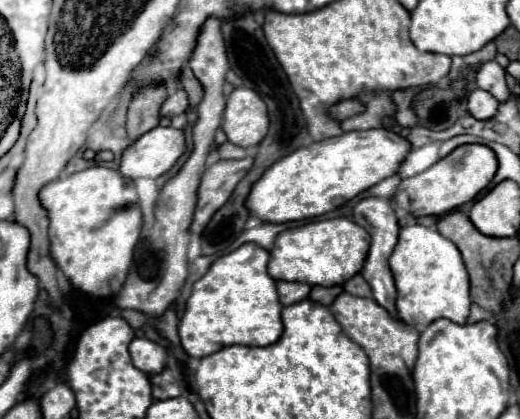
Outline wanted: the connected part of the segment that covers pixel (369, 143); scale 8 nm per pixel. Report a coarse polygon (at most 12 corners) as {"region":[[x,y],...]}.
{"region":[[344,132],[274,162],[250,216],[322,216],[390,178],[408,140]]}

